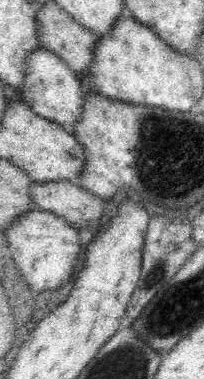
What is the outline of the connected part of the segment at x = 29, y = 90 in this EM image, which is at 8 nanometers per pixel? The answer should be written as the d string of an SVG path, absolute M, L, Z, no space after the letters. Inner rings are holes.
M45 48L36 49L26 59L25 78L23 78L23 89L21 90L22 101L25 101L37 116L55 122L68 133L73 133L73 126L81 121L83 113L81 79L53 51Z

